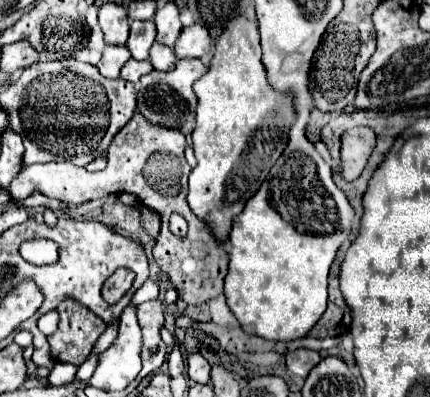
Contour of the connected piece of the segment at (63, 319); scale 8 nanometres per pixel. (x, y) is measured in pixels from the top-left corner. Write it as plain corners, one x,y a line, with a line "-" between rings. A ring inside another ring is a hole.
66,300
58,306
60,326
58,332
48,336
50,356
54,362
70,362
80,366
100,334
104,332
104,322
94,312
76,304
74,300

